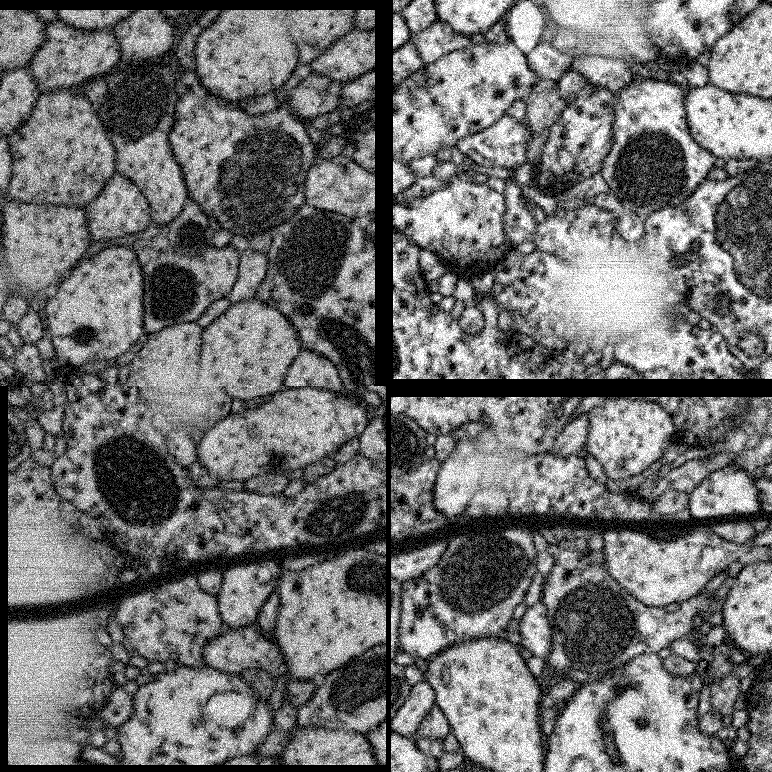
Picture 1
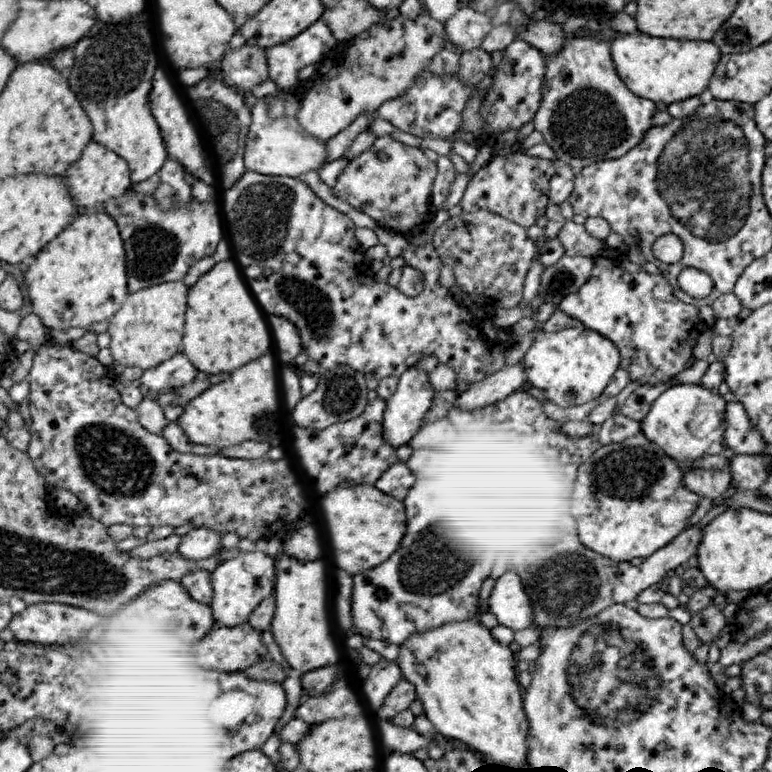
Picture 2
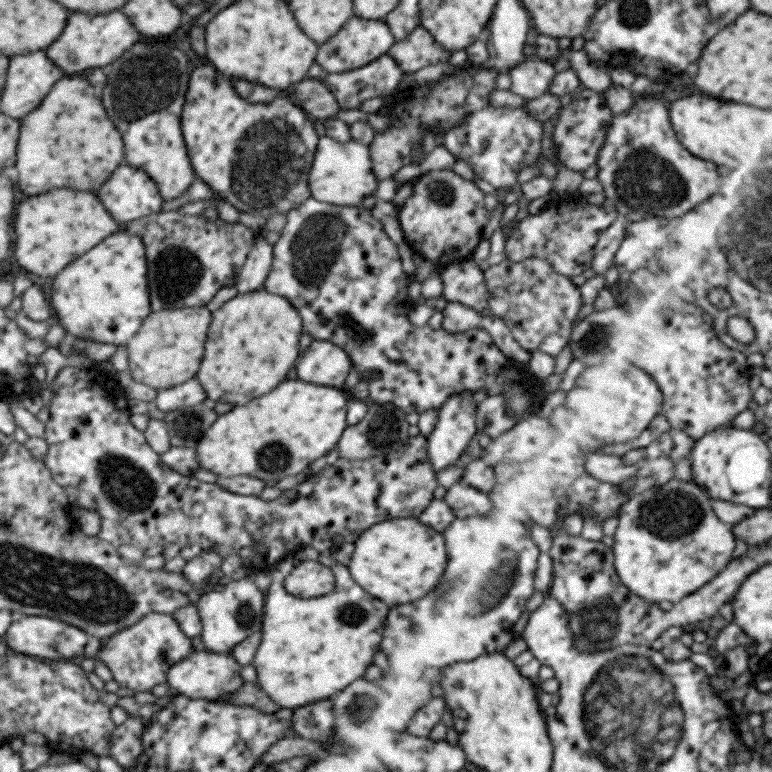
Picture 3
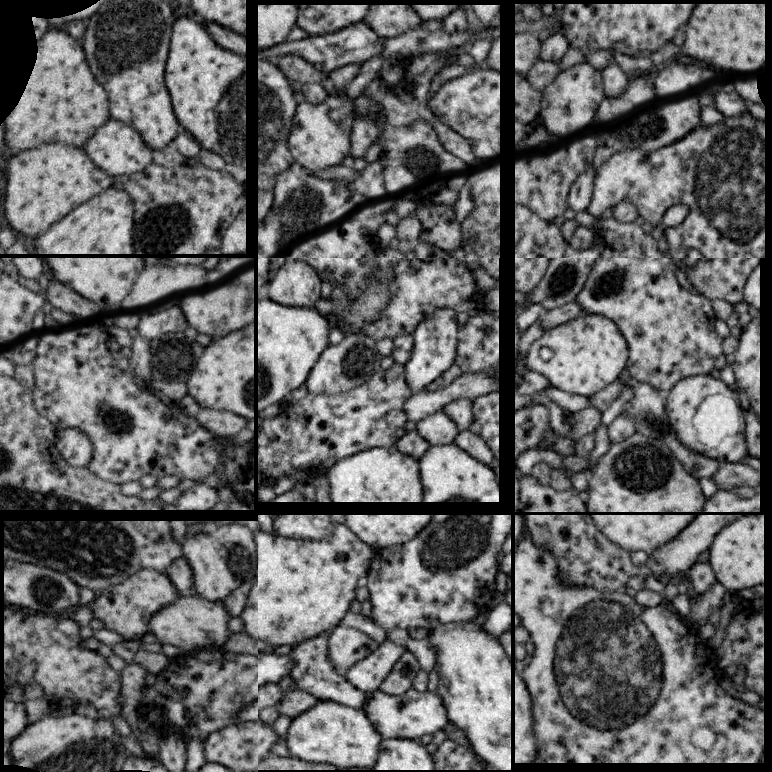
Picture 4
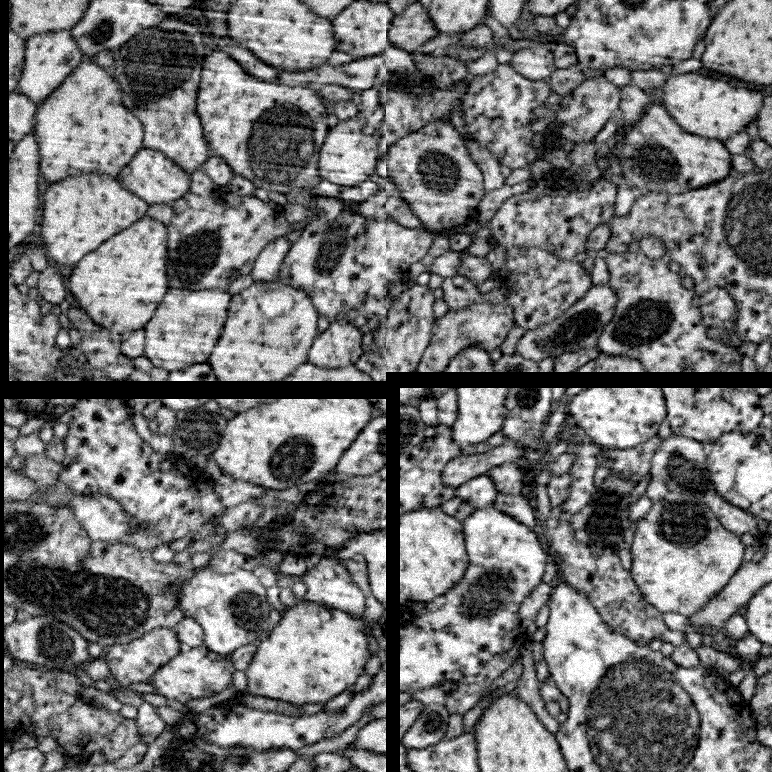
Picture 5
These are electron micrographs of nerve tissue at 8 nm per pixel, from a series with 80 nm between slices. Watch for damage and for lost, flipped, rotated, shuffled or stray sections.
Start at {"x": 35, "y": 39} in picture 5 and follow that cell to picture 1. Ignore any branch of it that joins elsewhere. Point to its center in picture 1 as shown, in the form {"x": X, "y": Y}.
{"x": 13, "y": 106}

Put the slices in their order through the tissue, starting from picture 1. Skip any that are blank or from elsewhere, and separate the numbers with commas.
1, 2, 3, 4, 5

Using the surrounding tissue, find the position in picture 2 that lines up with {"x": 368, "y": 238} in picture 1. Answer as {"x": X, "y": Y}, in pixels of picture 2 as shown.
{"x": 318, "y": 197}

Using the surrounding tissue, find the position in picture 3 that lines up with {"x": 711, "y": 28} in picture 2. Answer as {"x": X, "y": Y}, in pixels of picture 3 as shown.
{"x": 771, "y": 95}

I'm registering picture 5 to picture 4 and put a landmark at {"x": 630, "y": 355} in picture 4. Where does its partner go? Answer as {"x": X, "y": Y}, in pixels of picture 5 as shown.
{"x": 671, "y": 412}

